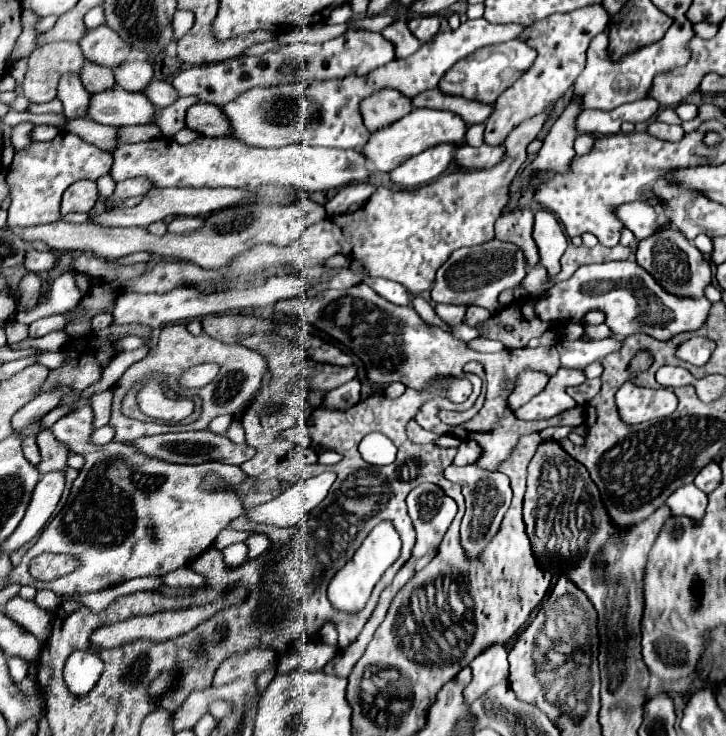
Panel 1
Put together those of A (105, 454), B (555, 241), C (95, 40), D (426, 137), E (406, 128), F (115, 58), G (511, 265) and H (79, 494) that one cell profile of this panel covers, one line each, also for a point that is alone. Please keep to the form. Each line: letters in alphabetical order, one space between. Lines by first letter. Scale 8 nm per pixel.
A H
B
C F
D E
G

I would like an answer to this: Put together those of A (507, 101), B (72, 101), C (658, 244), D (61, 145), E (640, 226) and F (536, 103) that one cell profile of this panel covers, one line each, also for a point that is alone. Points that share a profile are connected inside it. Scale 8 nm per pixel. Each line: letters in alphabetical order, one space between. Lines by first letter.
A F
B
C
D
E

